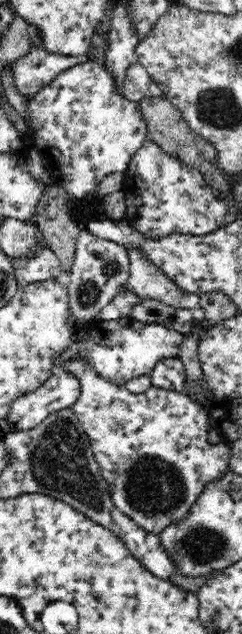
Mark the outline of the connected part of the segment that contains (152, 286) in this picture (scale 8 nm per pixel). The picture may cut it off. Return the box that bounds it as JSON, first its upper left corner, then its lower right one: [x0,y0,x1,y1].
[126,249,200,309]

